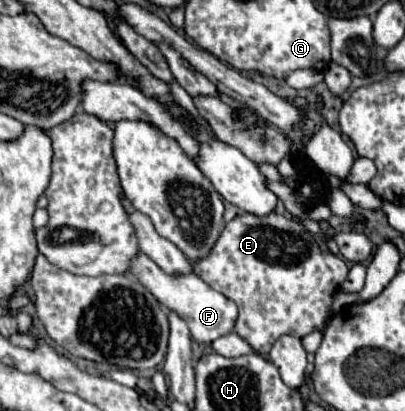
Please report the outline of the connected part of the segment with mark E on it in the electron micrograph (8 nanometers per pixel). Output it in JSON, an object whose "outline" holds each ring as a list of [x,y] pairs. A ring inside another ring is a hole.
{"outline":[[[237,215],[229,221],[213,245],[211,253],[193,265],[193,271],[199,279],[203,279],[209,287],[223,293],[239,307],[239,317],[235,321],[233,331],[247,341],[255,353],[267,357],[271,345],[281,335],[297,335],[305,337],[307,333],[321,329],[325,319],[329,317],[329,307],[335,291],[347,277],[347,265],[339,255],[331,255],[325,241],[319,235],[309,233],[295,219],[287,219],[283,215],[267,215],[265,219],[257,219],[257,215]]]}

